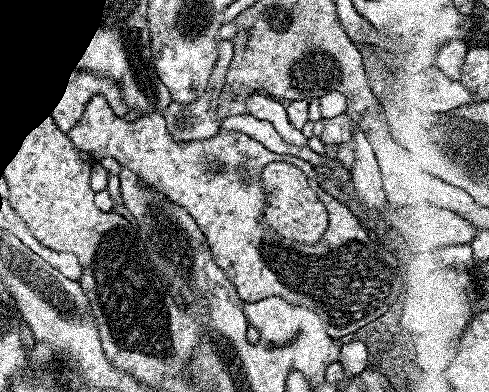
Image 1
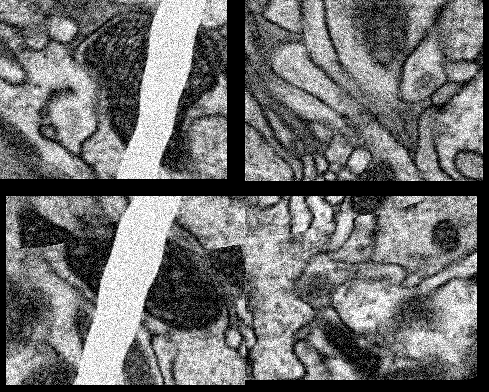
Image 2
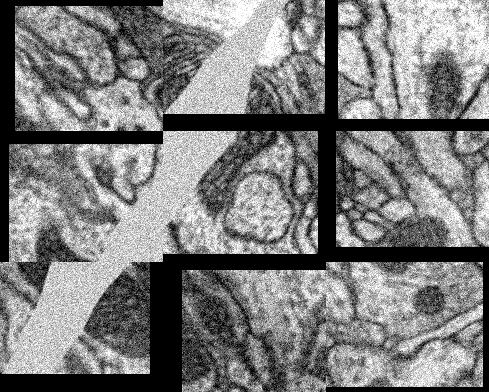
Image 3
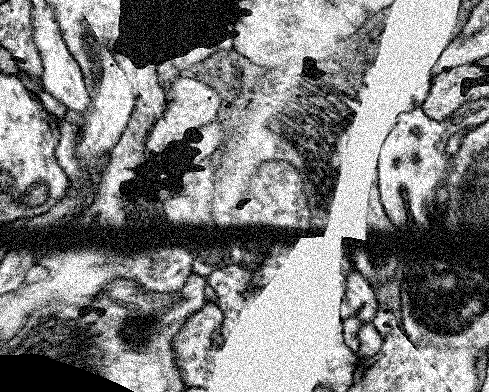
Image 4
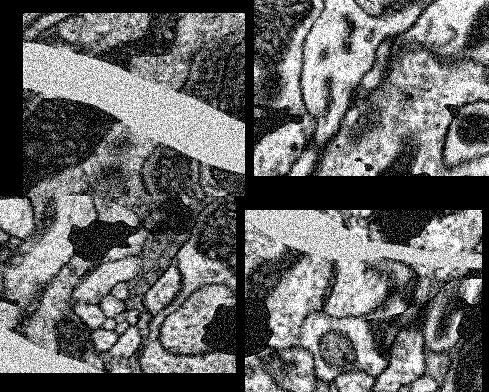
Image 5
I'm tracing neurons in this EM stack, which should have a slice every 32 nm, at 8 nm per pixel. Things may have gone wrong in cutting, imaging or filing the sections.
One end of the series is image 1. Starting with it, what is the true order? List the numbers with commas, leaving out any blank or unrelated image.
1, 2, 3, 4, 5

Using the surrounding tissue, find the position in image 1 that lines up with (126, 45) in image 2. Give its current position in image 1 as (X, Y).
(362, 293)

